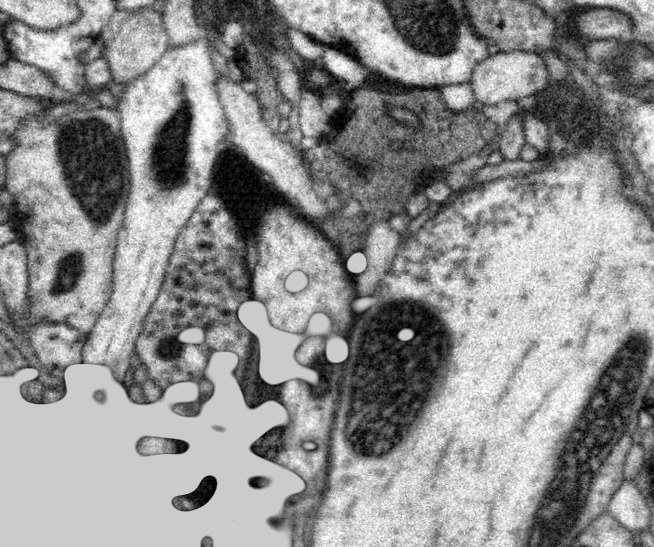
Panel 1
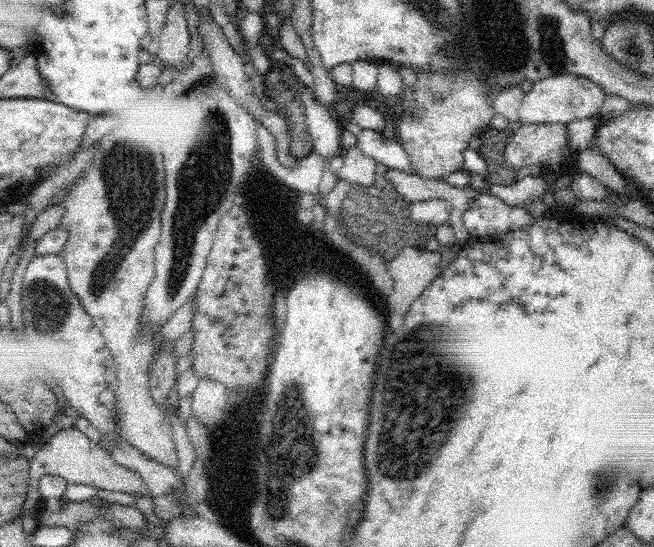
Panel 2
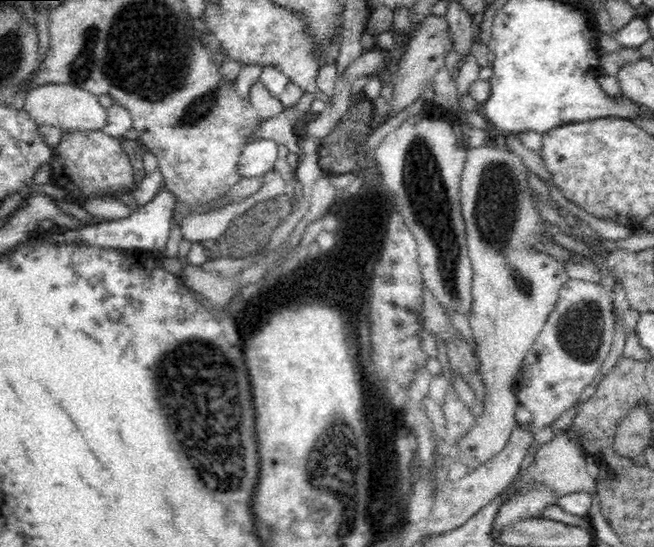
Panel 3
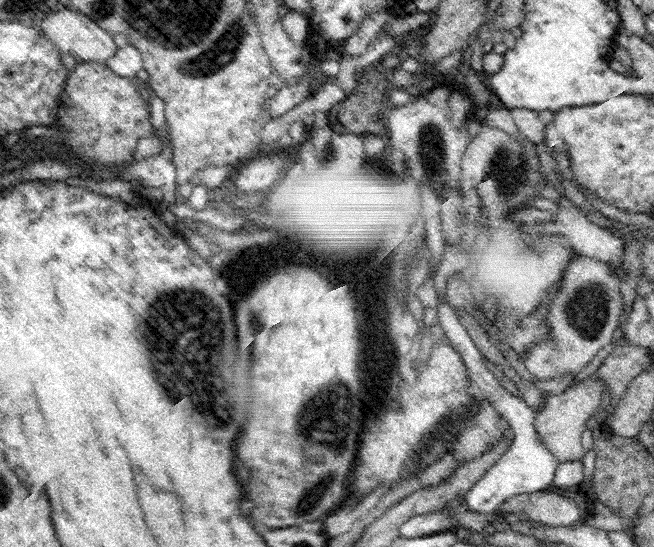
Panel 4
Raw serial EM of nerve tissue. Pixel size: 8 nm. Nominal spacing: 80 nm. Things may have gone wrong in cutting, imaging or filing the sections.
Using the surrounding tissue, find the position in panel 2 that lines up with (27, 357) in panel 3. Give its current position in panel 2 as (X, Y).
(602, 351)

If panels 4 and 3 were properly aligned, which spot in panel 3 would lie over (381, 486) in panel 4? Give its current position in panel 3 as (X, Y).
(393, 534)

